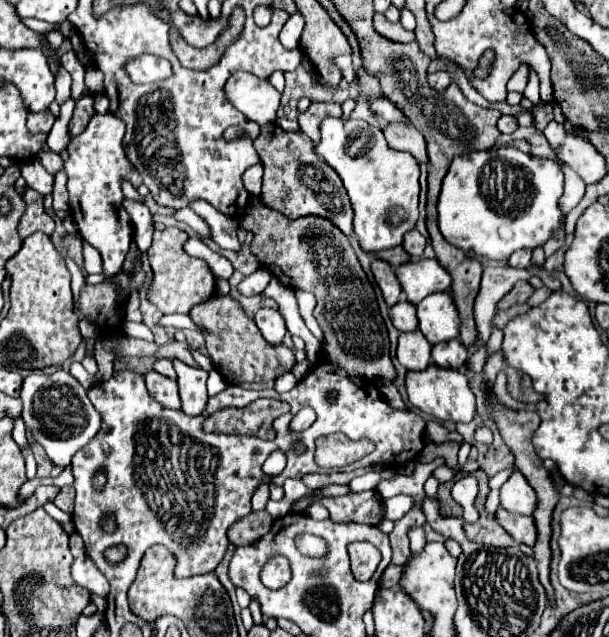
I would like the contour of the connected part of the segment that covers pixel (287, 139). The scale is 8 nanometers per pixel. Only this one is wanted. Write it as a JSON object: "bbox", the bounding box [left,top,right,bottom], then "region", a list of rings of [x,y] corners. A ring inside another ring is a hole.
{"bbox":[254,123,352,235],"region":[[[276,123],[264,125],[254,147],[264,165],[264,201],[286,215],[288,219],[300,219],[306,215],[318,215],[330,219],[344,235],[352,235],[352,207],[338,173],[314,153],[312,141],[302,133],[286,133]]]}

